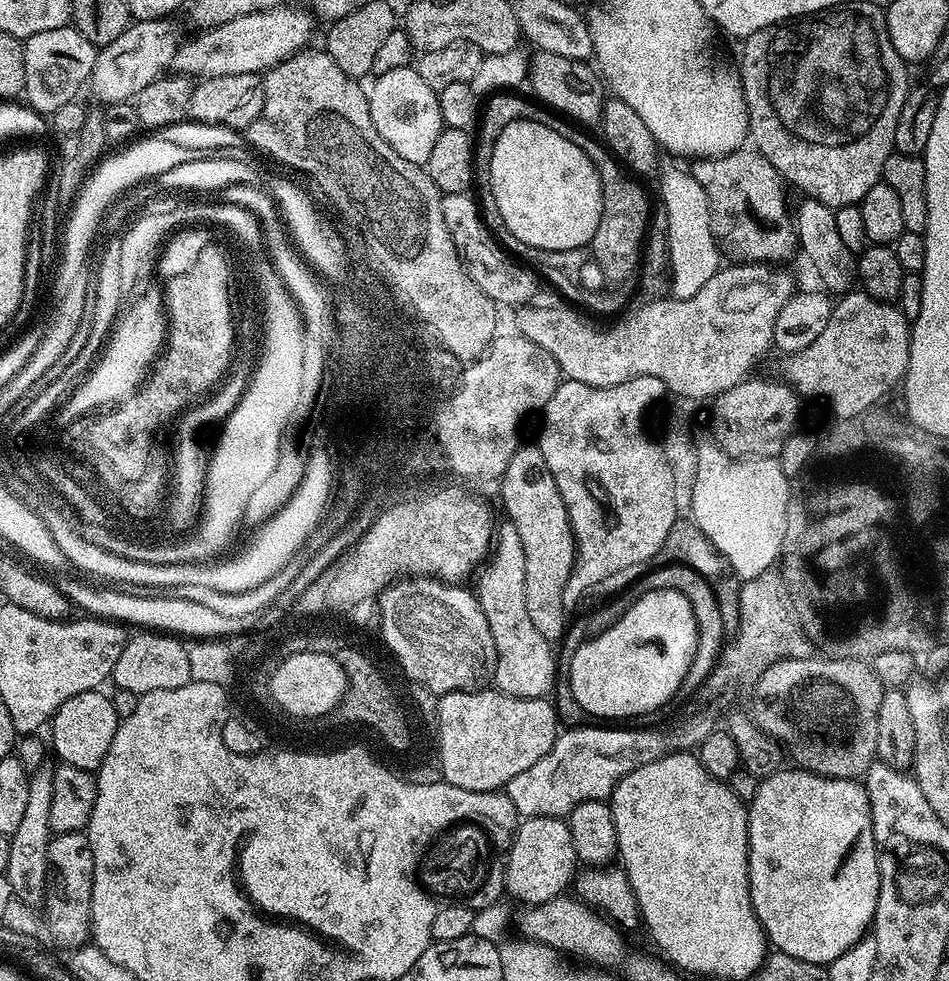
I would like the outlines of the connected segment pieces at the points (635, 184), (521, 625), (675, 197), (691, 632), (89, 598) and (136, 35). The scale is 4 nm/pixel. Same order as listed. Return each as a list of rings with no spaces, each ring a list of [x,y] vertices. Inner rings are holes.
[[[559,114],[554,115],[554,121],[558,134],[562,134],[562,138],[570,138],[570,142],[574,142],[574,146],[578,146],[578,150],[582,150],[586,158],[590,158],[590,162],[594,162],[600,175],[604,205],[598,226],[599,237],[592,241],[596,244],[596,254],[600,258],[600,263],[604,264],[604,272],[608,272],[608,276],[616,276],[616,280],[620,280],[620,276],[628,276],[628,272],[638,272],[639,254],[645,247],[650,221],[648,196],[644,193],[643,186],[640,185],[643,183],[629,175],[620,161],[597,137],[596,141],[594,137],[587,136],[584,133],[587,131],[581,130],[575,123],[569,122]]]
[[[511,522],[501,526],[500,541],[495,541],[491,556],[492,561],[483,565],[484,573],[474,595],[480,601],[482,614],[486,614],[486,622],[490,622],[490,634],[494,638],[495,691],[523,700],[545,699],[556,684],[558,656],[550,641],[538,634],[526,611],[526,554],[522,554],[522,538],[518,538],[518,530],[514,530]]]
[[[665,163],[659,173],[662,206],[669,216],[669,262],[671,264],[671,295],[676,298],[692,296],[710,281],[721,267],[721,249],[712,237],[710,210],[706,190],[693,178],[691,171]]]
[[[670,589],[650,590],[638,597],[614,626],[588,638],[574,654],[566,668],[572,679],[572,696],[582,711],[596,712],[600,722],[619,721],[616,719],[620,712],[648,712],[652,704],[668,704],[686,677],[695,646],[695,618],[683,593]]]
[[[84,582],[79,588],[72,588],[69,601],[76,596],[72,604],[77,600],[80,603],[75,606],[80,609],[83,604],[88,604],[84,612],[90,608],[96,608],[96,618],[103,618],[109,622],[123,622],[128,624],[140,624],[141,629],[155,630],[161,634],[175,634],[177,637],[185,638],[219,638],[233,636],[238,628],[247,628],[251,632],[254,623],[253,617],[246,615],[223,615],[208,607],[201,606],[197,602],[177,602],[173,599],[163,598],[135,598],[128,600],[130,594],[119,592],[117,596],[96,596],[96,588],[93,592],[84,592]],[[125,620],[125,621],[124,621]],[[128,623],[128,624],[127,624]]]
[[[137,20],[129,23],[127,30],[118,34],[114,42],[103,45],[96,53],[94,70],[90,77],[90,89],[105,105],[128,102],[139,92],[146,90],[150,82],[161,79],[163,70],[173,59],[174,44],[160,32],[159,20]]]

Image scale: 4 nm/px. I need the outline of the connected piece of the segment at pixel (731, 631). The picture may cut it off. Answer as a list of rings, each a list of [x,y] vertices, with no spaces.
[[[678,518],[666,534],[666,541],[660,547],[653,560],[655,565],[664,567],[668,564],[684,564],[690,566],[696,573],[708,581],[715,592],[722,617],[723,634],[725,639],[734,639],[739,633],[741,624],[740,616],[740,589],[741,579],[736,577],[728,560],[720,552],[716,551],[712,543],[702,534],[694,520],[690,518]]]

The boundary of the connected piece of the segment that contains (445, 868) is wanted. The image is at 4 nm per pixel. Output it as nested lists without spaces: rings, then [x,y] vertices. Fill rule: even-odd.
[[[467,822],[453,826],[443,833],[424,853],[418,869],[418,879],[425,892],[433,898],[443,898],[456,902],[468,897],[482,882],[488,873],[490,841],[482,828]]]

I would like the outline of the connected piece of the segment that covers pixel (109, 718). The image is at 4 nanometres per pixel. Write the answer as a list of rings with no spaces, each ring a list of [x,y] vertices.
[[[103,691],[83,692],[77,696],[71,696],[66,702],[62,702],[62,706],[52,717],[50,717],[50,729],[52,728],[52,740],[50,736],[50,748],[53,753],[56,752],[61,757],[63,763],[70,766],[78,766],[79,768],[87,768],[89,770],[99,769],[100,764],[104,760],[104,755],[110,750],[110,742],[114,742],[114,734],[118,717],[115,712],[115,706],[107,695],[103,696]]]

